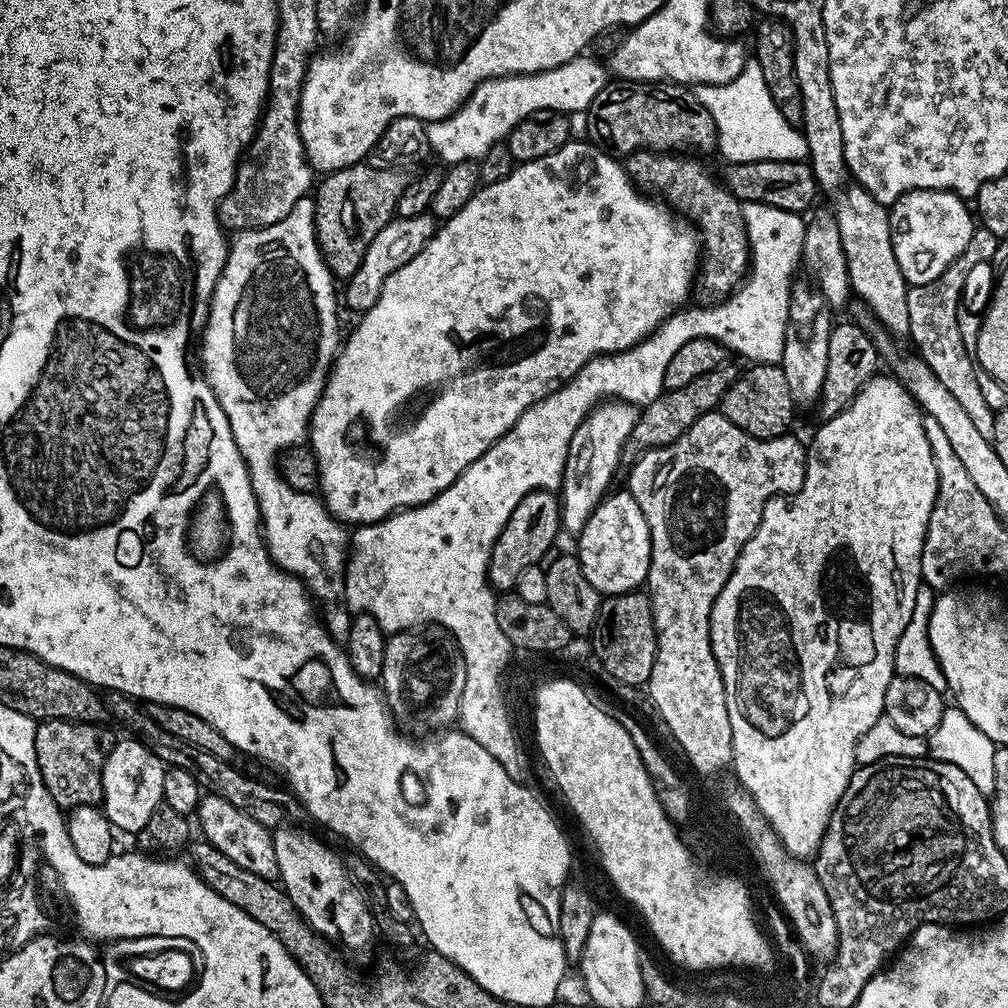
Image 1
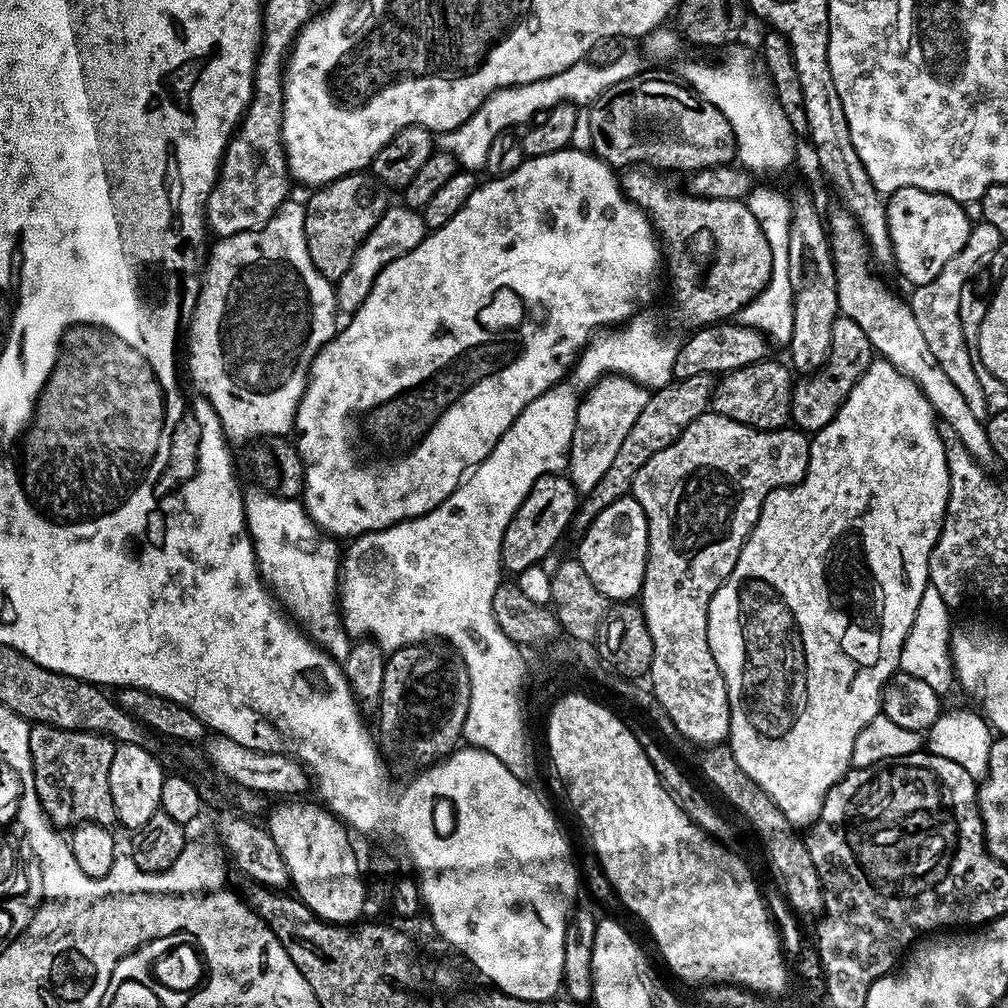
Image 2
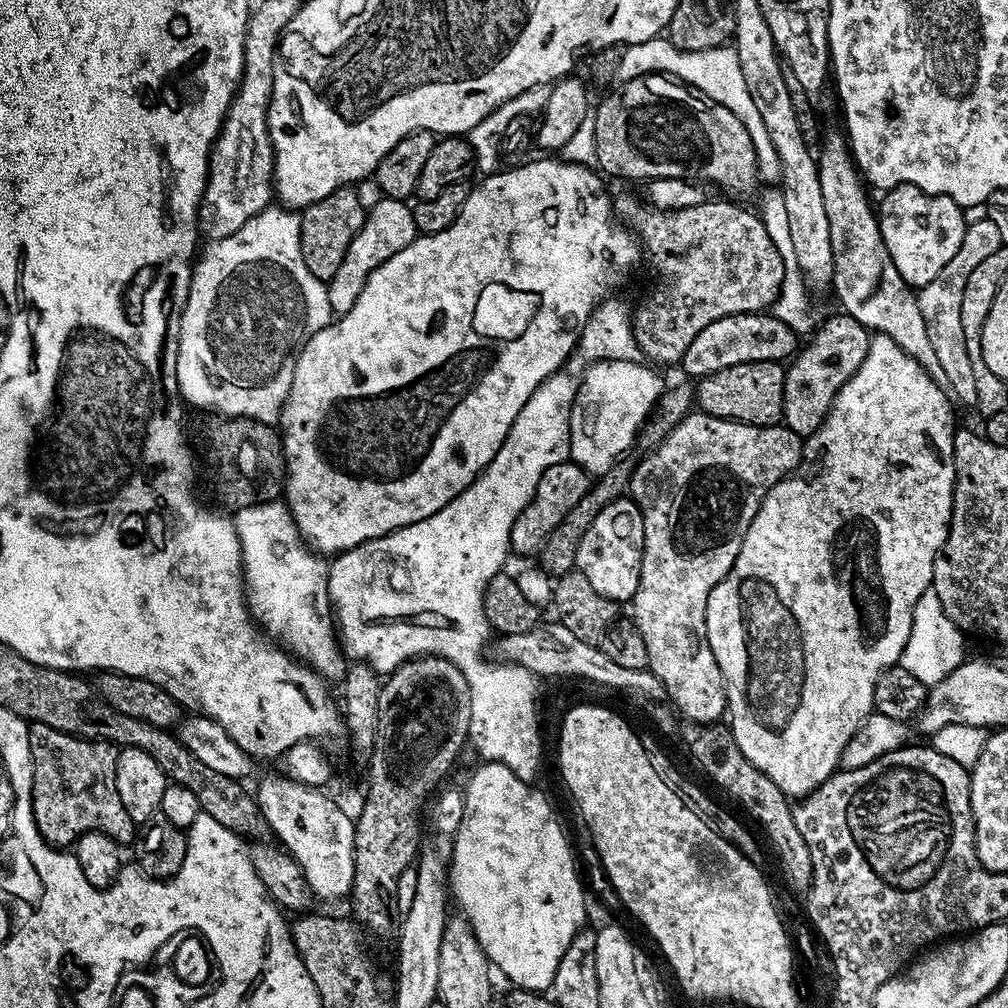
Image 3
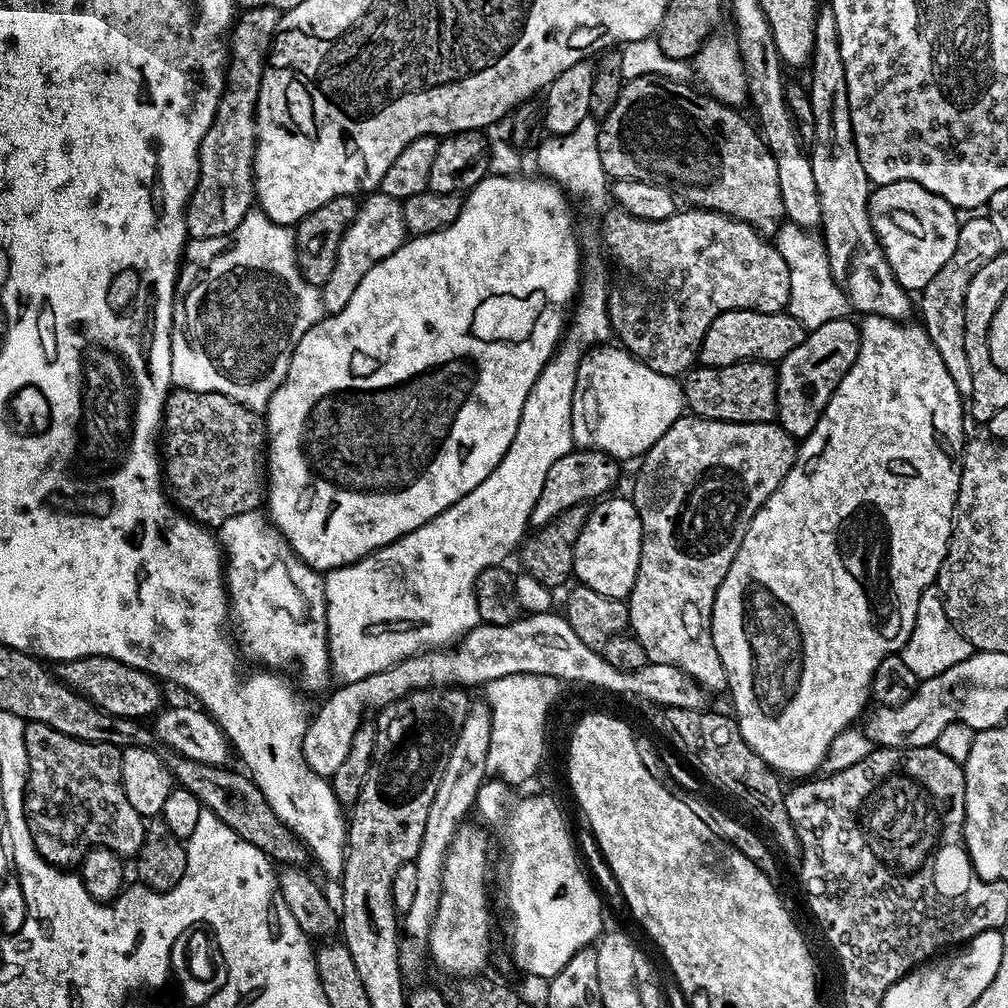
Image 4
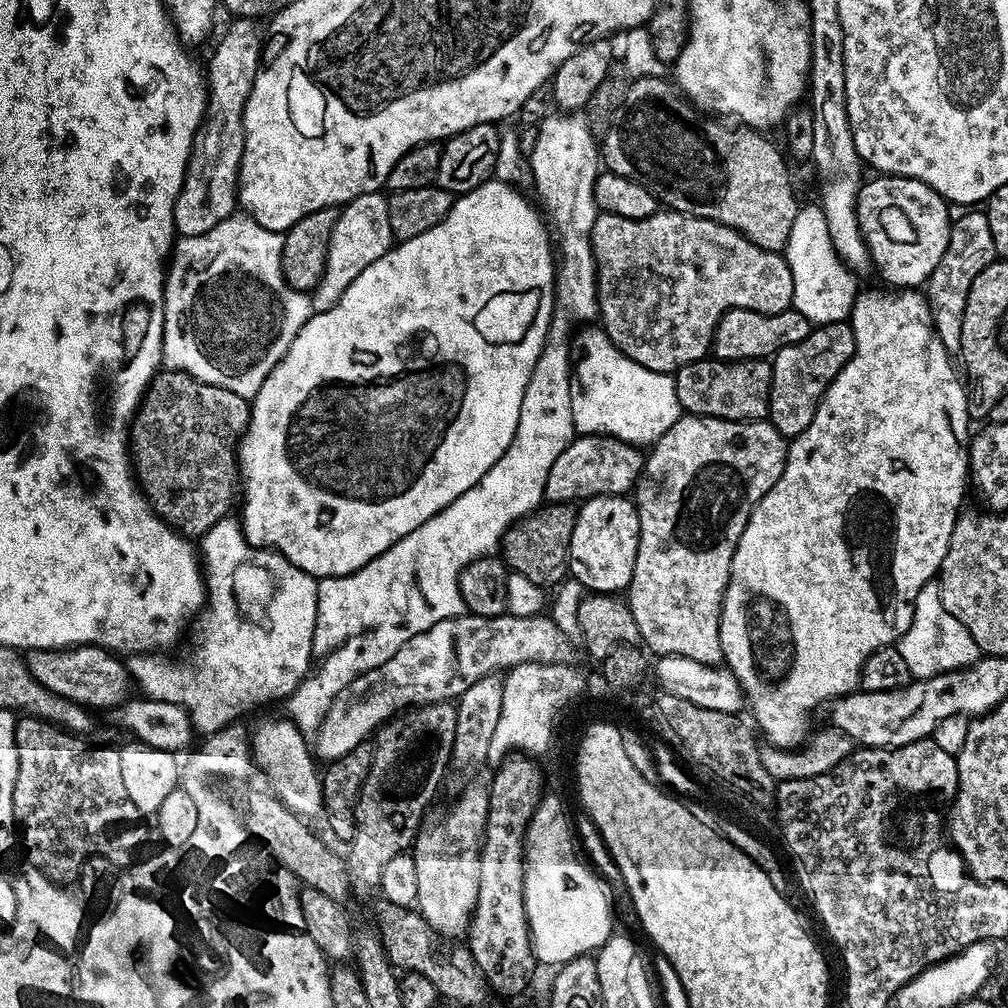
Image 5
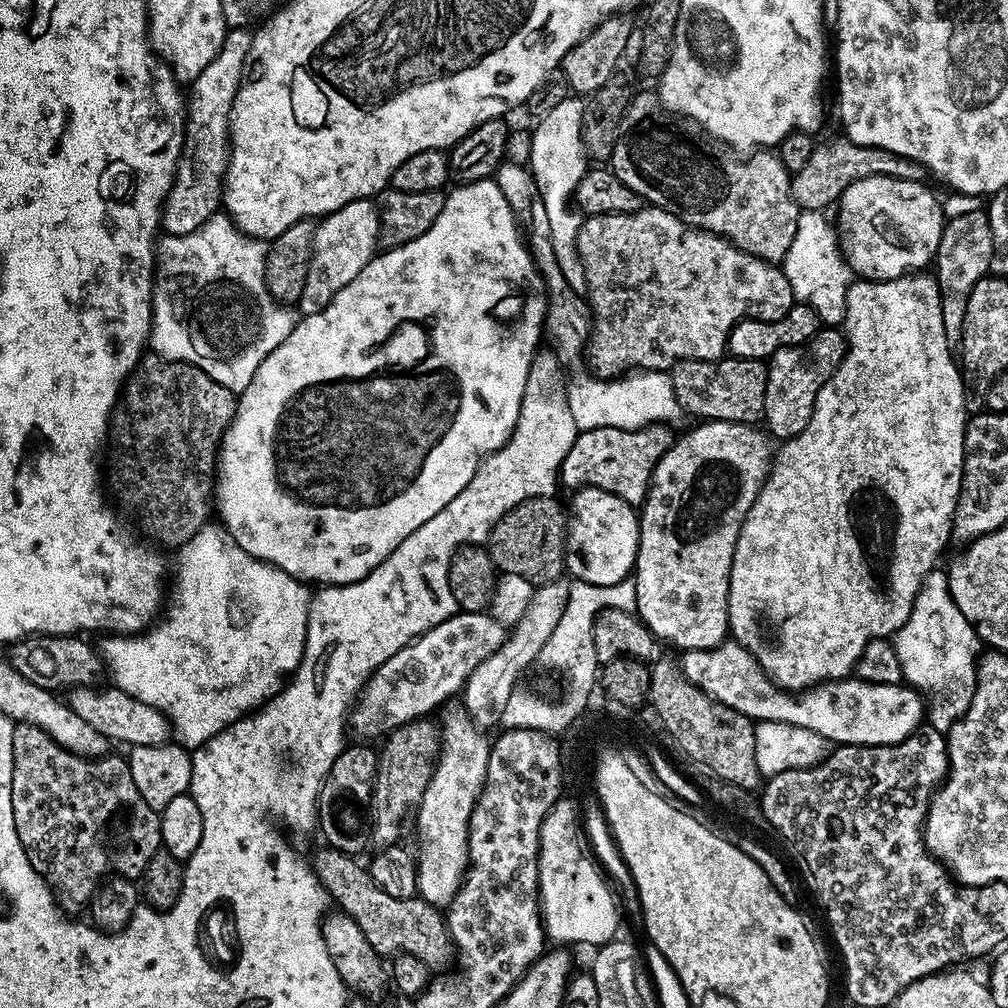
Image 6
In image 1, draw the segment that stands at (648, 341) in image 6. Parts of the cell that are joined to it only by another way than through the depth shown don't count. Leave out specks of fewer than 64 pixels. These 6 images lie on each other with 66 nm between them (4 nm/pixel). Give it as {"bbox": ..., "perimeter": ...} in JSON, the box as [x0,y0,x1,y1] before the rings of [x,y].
{"bbox":[622,148,750,302],"perimeter":[[[647,148],[623,157],[622,163],[637,188],[655,194],[673,213],[694,222],[702,241],[694,292],[704,299],[701,301],[719,302],[727,300],[736,291],[750,267],[748,235],[740,213],[741,201],[735,200],[717,177],[716,180],[712,177],[711,170],[702,161],[691,160],[688,156],[691,155],[675,151],[654,152]]]}

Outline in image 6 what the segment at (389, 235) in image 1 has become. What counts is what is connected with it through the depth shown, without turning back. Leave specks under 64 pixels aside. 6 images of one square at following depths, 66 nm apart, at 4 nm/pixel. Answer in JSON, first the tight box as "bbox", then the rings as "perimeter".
{"bbox":[299,199,380,316],"perimeter":[[[375,199],[355,200],[342,206],[342,210],[334,210],[323,217],[316,227],[310,274],[307,275],[306,286],[302,286],[299,311],[309,316],[325,308],[346,282],[354,282],[354,278],[358,278],[361,270],[377,255],[380,243],[380,209]]]}

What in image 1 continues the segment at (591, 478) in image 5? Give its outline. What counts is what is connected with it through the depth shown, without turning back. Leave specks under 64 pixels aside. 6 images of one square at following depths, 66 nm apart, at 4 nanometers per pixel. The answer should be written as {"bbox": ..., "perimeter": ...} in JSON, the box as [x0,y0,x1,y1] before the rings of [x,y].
{"bbox":[488,490,561,593],"perimeter":[[[537,490],[526,494],[526,498],[522,498],[522,502],[514,506],[514,514],[510,514],[506,526],[502,526],[494,542],[488,563],[488,583],[497,593],[511,593],[522,570],[530,570],[530,566],[540,564],[549,555],[547,552],[551,550],[556,535],[561,535],[561,532],[559,495],[552,490]]]}

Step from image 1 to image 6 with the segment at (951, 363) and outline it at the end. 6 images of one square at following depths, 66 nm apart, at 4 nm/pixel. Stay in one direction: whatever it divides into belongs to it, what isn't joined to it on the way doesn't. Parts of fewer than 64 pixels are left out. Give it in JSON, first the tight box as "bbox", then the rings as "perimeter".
{"bbox":[934,211,994,346],"perimeter":[[[987,211],[960,212],[953,220],[951,217],[945,223],[936,251],[934,275],[942,298],[942,326],[946,326],[946,338],[953,346],[959,345],[962,338],[962,322],[966,319],[966,302],[970,298],[970,290],[978,286],[983,276],[989,275],[993,250],[994,242]]]}

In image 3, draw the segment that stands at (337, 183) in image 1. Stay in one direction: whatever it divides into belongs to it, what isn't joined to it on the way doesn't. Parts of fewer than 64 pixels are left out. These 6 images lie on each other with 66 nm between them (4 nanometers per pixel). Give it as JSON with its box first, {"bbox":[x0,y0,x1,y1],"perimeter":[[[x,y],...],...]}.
{"bbox":[299,186,366,282],"perimeter":[[[352,186],[339,188],[334,190],[334,194],[314,202],[299,213],[302,258],[310,269],[310,274],[314,274],[314,278],[325,282],[332,280],[338,271],[338,266],[342,266],[342,258],[346,258],[350,242],[354,242],[354,234],[362,230],[366,204],[360,201],[356,191],[357,189]]]}

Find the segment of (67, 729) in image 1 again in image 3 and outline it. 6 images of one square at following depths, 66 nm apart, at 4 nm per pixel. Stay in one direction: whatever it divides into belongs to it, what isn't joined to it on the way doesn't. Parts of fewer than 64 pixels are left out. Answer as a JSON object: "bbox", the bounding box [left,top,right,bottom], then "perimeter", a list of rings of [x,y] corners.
{"bbox":[28,723,138,848],"perimeter":[[[34,723],[28,725],[28,741],[32,751],[32,813],[48,844],[66,848],[86,832],[101,832],[120,846],[135,841],[138,825],[126,814],[116,789],[117,745],[84,740]]]}

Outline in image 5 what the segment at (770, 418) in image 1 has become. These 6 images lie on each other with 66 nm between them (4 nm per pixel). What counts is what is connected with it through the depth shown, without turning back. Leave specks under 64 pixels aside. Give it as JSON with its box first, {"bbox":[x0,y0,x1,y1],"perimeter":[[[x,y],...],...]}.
{"bbox":[674,358,772,420],"perimeter":[[[705,358],[682,366],[674,374],[681,409],[694,416],[713,416],[719,420],[762,420],[768,415],[772,366],[763,360],[717,360]]]}

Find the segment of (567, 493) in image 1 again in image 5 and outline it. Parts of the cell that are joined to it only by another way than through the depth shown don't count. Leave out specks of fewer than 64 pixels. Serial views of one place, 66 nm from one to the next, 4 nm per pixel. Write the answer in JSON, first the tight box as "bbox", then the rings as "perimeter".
{"bbox":[570,327,682,446],"perimeter":[[[581,327],[573,335],[571,346],[574,363],[570,406],[572,426],[577,433],[585,436],[613,436],[625,444],[651,446],[680,419],[682,409],[675,379],[669,373],[650,370],[646,365],[622,354],[622,350],[618,350],[605,334],[603,327]]]}

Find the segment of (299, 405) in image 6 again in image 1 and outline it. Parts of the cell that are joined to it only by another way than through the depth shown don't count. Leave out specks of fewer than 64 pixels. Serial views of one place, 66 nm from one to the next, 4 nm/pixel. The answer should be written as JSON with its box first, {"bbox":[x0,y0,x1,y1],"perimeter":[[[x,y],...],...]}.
{"bbox":[306,142,701,526],"perimeter":[[[569,142],[554,154],[546,154],[546,158],[538,158],[525,164],[517,163],[512,172],[502,178],[501,181],[481,187],[474,194],[474,198],[470,198],[470,202],[466,202],[466,206],[462,206],[462,210],[458,210],[458,214],[454,214],[437,227],[436,233],[430,238],[430,242],[426,242],[426,246],[422,246],[422,250],[418,250],[418,254],[414,254],[414,258],[410,258],[410,262],[406,262],[406,266],[398,266],[398,270],[394,270],[394,274],[390,274],[390,278],[386,278],[386,286],[382,286],[382,294],[378,298],[378,302],[374,302],[374,306],[370,306],[370,310],[357,319],[360,321],[357,322],[356,329],[349,336],[347,333],[342,347],[337,351],[336,359],[332,361],[332,371],[328,373],[324,392],[318,398],[316,408],[312,411],[312,421],[308,424],[308,435],[306,437],[307,443],[318,462],[318,470],[320,471],[318,492],[323,499],[324,507],[345,525],[359,526],[384,520],[393,512],[405,508],[417,508],[419,504],[430,502],[438,494],[442,494],[442,490],[446,490],[446,486],[454,483],[477,458],[486,454],[486,450],[490,450],[490,446],[497,444],[512,429],[514,422],[518,422],[518,418],[531,404],[541,400],[544,396],[549,396],[551,392],[557,392],[563,384],[574,378],[574,374],[578,374],[578,370],[582,370],[582,366],[586,366],[586,362],[590,362],[594,357],[607,356],[613,352],[624,352],[626,349],[632,348],[638,341],[652,333],[659,324],[664,323],[672,313],[681,311],[685,307],[684,299],[687,298],[688,292],[690,296],[694,288],[694,273],[698,268],[700,249],[701,245],[698,243],[697,233],[691,223],[677,218],[663,203],[642,194],[641,189],[632,183],[631,178],[624,171],[623,163],[617,157],[604,152],[591,142]]]}

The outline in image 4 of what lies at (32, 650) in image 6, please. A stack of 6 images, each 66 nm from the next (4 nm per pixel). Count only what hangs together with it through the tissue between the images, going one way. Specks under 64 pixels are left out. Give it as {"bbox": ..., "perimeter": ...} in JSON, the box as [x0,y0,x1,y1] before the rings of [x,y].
{"bbox":[54,656,165,721],"perimeter":[[[109,656],[65,660],[55,665],[54,671],[63,684],[94,702],[94,706],[101,708],[106,714],[143,721],[145,718],[155,717],[165,703],[165,689],[161,681],[148,672],[126,666],[126,662],[118,662]]]}

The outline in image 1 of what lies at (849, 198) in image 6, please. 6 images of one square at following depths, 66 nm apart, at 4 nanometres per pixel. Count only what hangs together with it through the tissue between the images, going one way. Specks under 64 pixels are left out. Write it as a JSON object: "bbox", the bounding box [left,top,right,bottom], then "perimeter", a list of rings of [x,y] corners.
{"bbox":[888,188,974,285],"perimeter":[[[914,188],[890,205],[888,221],[894,258],[898,258],[898,266],[909,285],[934,282],[934,278],[938,278],[938,274],[942,274],[942,270],[966,250],[974,231],[974,216],[970,208],[968,213],[964,204],[967,203],[952,192]]]}

